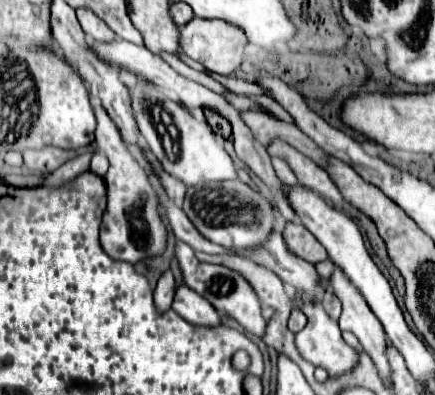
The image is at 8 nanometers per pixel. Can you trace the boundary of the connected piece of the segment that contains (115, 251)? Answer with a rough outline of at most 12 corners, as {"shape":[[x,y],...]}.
{"shape":[[97,109],[111,163],[101,247],[137,263],[163,253],[155,187],[119,129]]}

